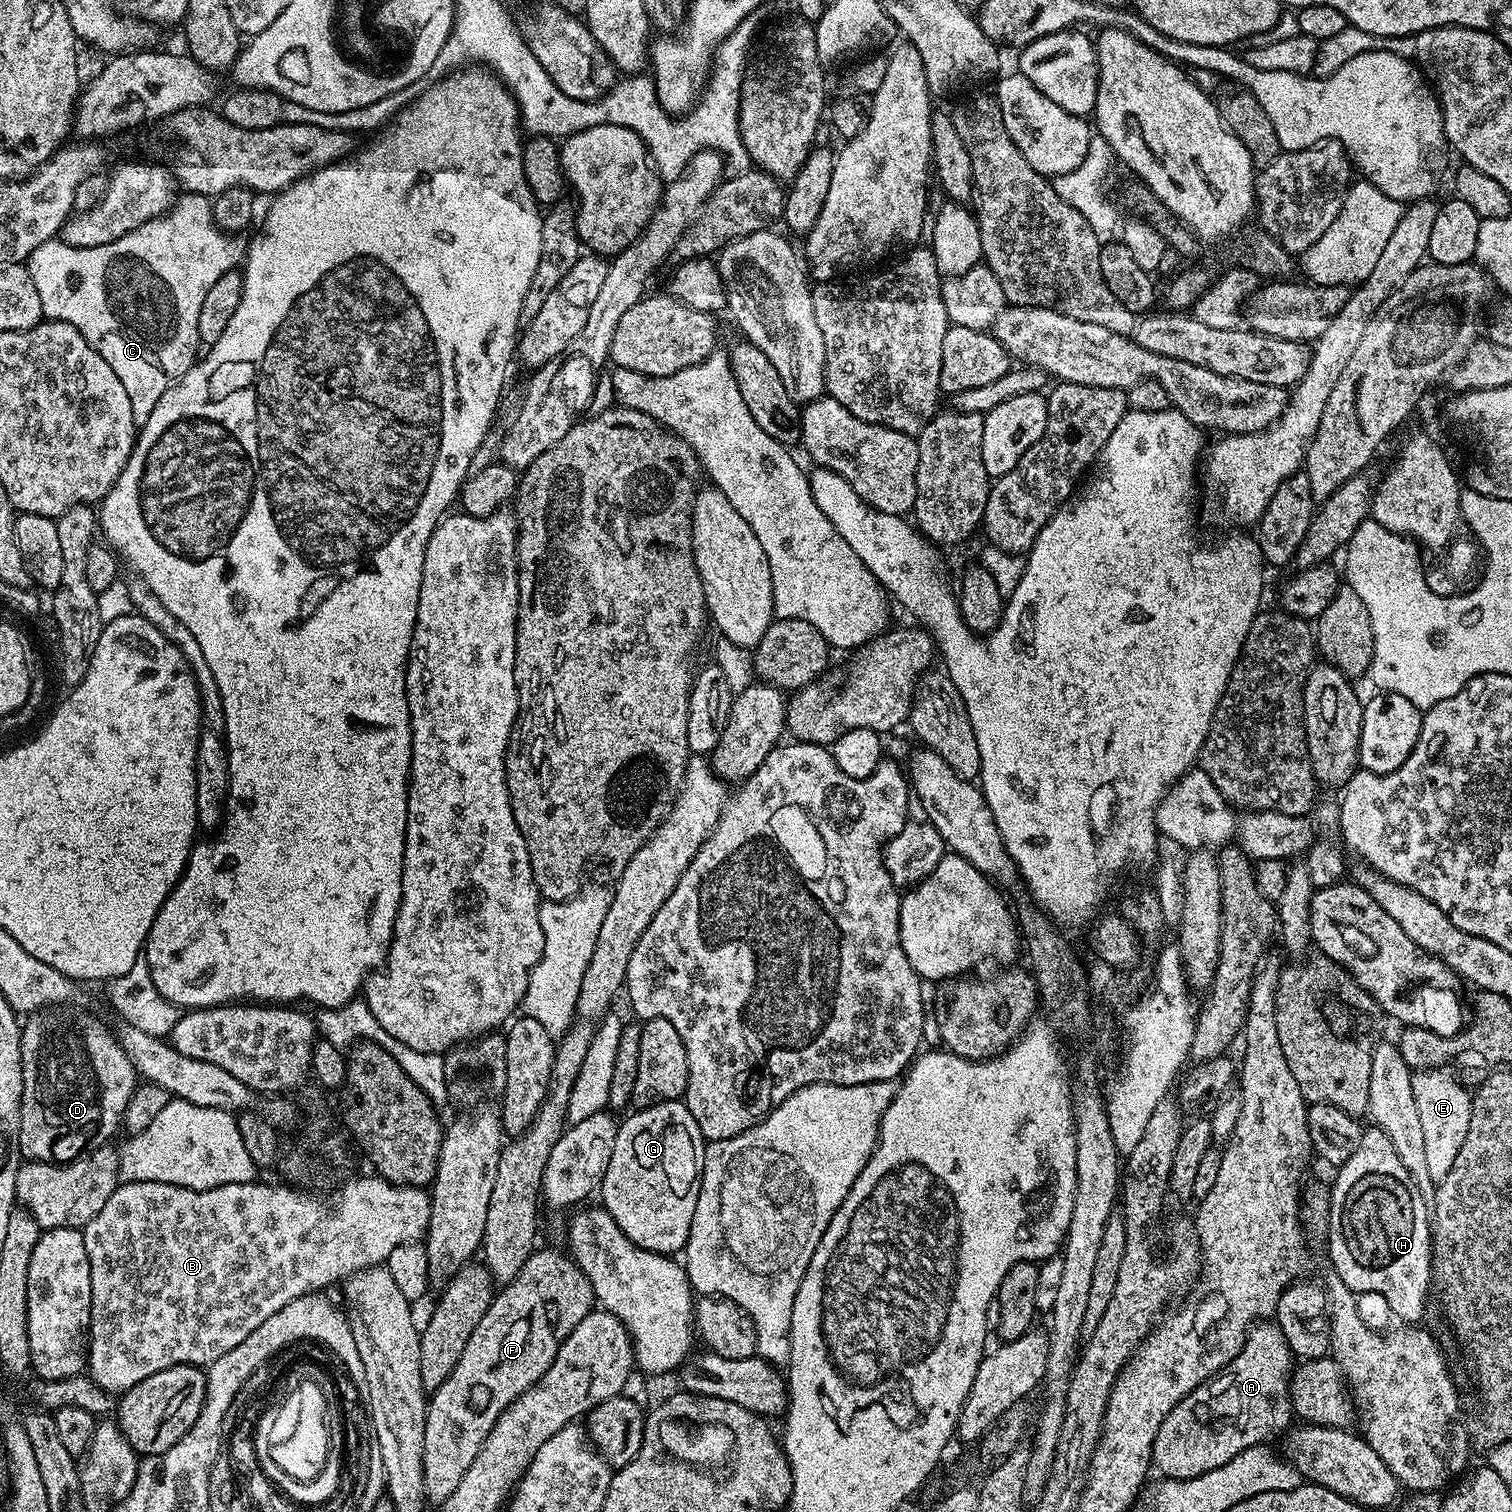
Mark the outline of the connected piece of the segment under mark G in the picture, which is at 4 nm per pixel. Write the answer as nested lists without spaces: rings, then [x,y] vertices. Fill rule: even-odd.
[[[671,1100],[670,1102],[662,1102],[661,1104],[649,1104],[636,1111],[640,1112],[636,1112],[633,1116],[628,1116],[625,1120],[621,1119],[619,1121],[616,1129],[616,1137],[614,1138],[614,1154],[610,1154],[610,1166],[606,1166],[606,1174],[604,1175],[604,1180],[600,1183],[598,1196],[604,1199],[601,1200],[602,1207],[614,1218],[614,1222],[618,1222],[622,1234],[626,1234],[626,1238],[630,1238],[630,1242],[634,1242],[651,1252],[676,1254],[687,1244],[690,1226],[694,1222],[694,1206],[698,1206],[700,1172],[704,1169],[706,1141],[704,1135],[698,1130],[698,1122],[694,1118],[694,1114],[690,1114],[688,1105],[680,1100]]]

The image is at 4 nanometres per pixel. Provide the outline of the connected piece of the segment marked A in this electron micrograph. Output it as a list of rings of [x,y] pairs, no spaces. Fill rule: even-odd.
[[[1272,1322],[1257,1323],[1249,1331],[1243,1350],[1215,1376],[1203,1380],[1195,1390],[1186,1394],[1186,1398],[1166,1414],[1162,1426],[1158,1426],[1152,1447],[1155,1471],[1160,1471],[1159,1475],[1169,1480],[1198,1478],[1210,1470],[1218,1470],[1218,1466],[1226,1466],[1230,1458],[1242,1454],[1247,1448],[1263,1445],[1275,1432],[1283,1433],[1294,1420],[1290,1391],[1293,1367],[1292,1351],[1288,1349],[1280,1329]]]

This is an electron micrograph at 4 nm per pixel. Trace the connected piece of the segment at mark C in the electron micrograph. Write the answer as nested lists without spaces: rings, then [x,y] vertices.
[[[184,194],[163,216],[138,226],[138,230],[130,230],[130,234],[126,234],[114,242],[106,242],[106,246],[75,248],[59,238],[48,240],[42,246],[38,246],[38,250],[34,250],[34,254],[28,256],[26,267],[30,278],[34,278],[38,298],[42,298],[44,316],[48,320],[61,320],[74,326],[74,330],[78,330],[82,334],[82,338],[86,338],[86,342],[90,342],[90,346],[94,346],[94,350],[98,350],[98,354],[102,354],[102,358],[106,358],[110,370],[114,370],[114,374],[118,374],[118,382],[122,382],[126,394],[130,394],[130,410],[134,410],[134,422],[139,426],[146,422],[146,418],[150,418],[150,410],[154,410],[154,406],[158,406],[158,398],[162,398],[162,394],[166,394],[168,387],[175,384],[180,377],[186,374],[186,370],[190,370],[196,363],[198,353],[202,348],[198,338],[198,310],[202,310],[202,301],[206,299],[206,293],[209,292],[210,286],[214,286],[214,282],[218,282],[218,278],[222,278],[222,274],[233,271],[243,261],[246,255],[246,244],[243,239],[241,241],[239,239],[241,239],[239,235],[225,234],[220,231],[214,222],[212,200],[209,197]]]

